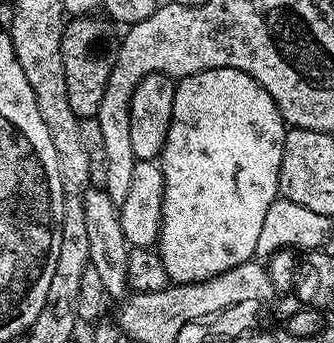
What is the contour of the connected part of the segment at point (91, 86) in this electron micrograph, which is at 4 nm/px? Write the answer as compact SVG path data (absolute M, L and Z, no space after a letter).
M75 18L66 25L63 34L63 65L65 66L65 82L69 94L69 106L73 114L80 118L98 117L101 98L105 94L107 79L121 43L115 37L116 25L110 19L91 20L95 18Z

